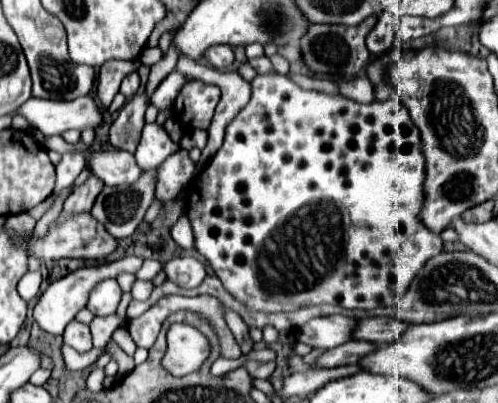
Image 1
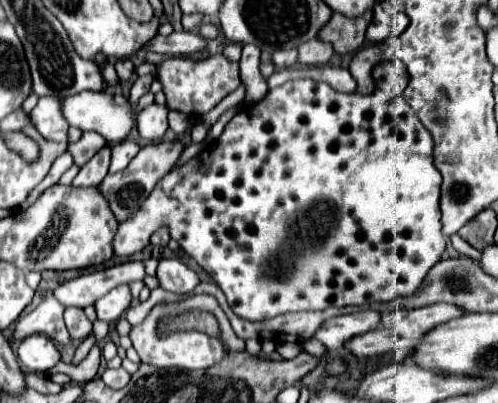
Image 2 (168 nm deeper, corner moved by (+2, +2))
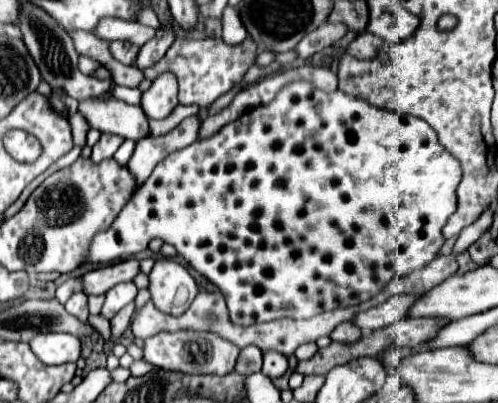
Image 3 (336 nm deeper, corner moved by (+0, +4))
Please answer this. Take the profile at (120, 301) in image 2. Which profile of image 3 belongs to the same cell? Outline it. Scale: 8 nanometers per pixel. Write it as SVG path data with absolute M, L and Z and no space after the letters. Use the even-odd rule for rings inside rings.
M124 282L124 284L116 284L114 288L110 288L106 292L106 302L102 306L102 316L106 320L112 320L128 302L132 302L136 298L136 284L134 282Z

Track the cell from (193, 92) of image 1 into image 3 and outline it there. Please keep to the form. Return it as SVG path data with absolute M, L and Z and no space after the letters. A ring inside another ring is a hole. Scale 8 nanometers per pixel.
M178 38L158 62L158 66L152 66L150 70L144 70L144 76L148 80L156 80L162 72L172 72L178 80L178 102L180 104L196 104L200 108L210 106L218 96L226 94L234 84L238 84L244 76L244 72L254 64L256 58L256 44L246 38L238 46L226 44L222 38L206 38L206 40L190 40L190 38Z

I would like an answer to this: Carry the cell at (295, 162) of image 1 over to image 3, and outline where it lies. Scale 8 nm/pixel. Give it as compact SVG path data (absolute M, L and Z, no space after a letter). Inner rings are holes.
M298 80L286 84L270 104L250 108L234 122L222 126L220 132L216 132L212 138L196 140L194 144L164 158L154 168L146 186L142 186L142 190L138 190L138 194L134 194L122 208L122 212L114 220L114 226L94 236L90 258L86 258L86 262L118 262L144 252L152 238L162 238L164 242L176 246L178 254L194 270L198 270L202 276L206 276L212 284L220 288L230 310L230 320L234 324L250 326L256 322L270 322L286 316L312 318L320 312L334 310L338 306L356 306L360 302L366 302L378 292L382 292L394 276L406 276L432 262L446 242L442 236L442 228L456 210L456 186L460 182L460 176L460 162L446 154L434 130L420 118L372 106L370 102L354 98L342 90L324 92L310 82Z

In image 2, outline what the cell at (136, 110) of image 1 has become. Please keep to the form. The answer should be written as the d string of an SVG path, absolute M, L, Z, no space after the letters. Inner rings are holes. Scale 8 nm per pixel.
M146 74L146 76L136 78L136 82L132 84L132 90L130 90L130 104L132 104L132 110L134 110L134 112L138 112L138 110L136 110L136 100L138 100L142 94L148 92L152 80L154 80L154 74Z

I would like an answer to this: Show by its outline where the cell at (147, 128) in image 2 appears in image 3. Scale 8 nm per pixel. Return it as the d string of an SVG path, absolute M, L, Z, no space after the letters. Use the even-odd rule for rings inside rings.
M160 74L150 90L142 94L142 110L152 120L166 118L178 104L178 84L172 74Z

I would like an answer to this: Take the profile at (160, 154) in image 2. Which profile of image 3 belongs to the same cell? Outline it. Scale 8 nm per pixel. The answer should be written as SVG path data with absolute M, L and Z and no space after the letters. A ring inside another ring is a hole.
M198 116L194 118L186 118L182 122L182 126L174 128L172 132L164 134L164 136L146 136L140 142L136 142L136 150L128 162L128 170L136 180L136 188L140 188L148 176L152 174L154 166L164 160L168 154L182 150L184 146L190 146L192 142L196 142L198 136Z

